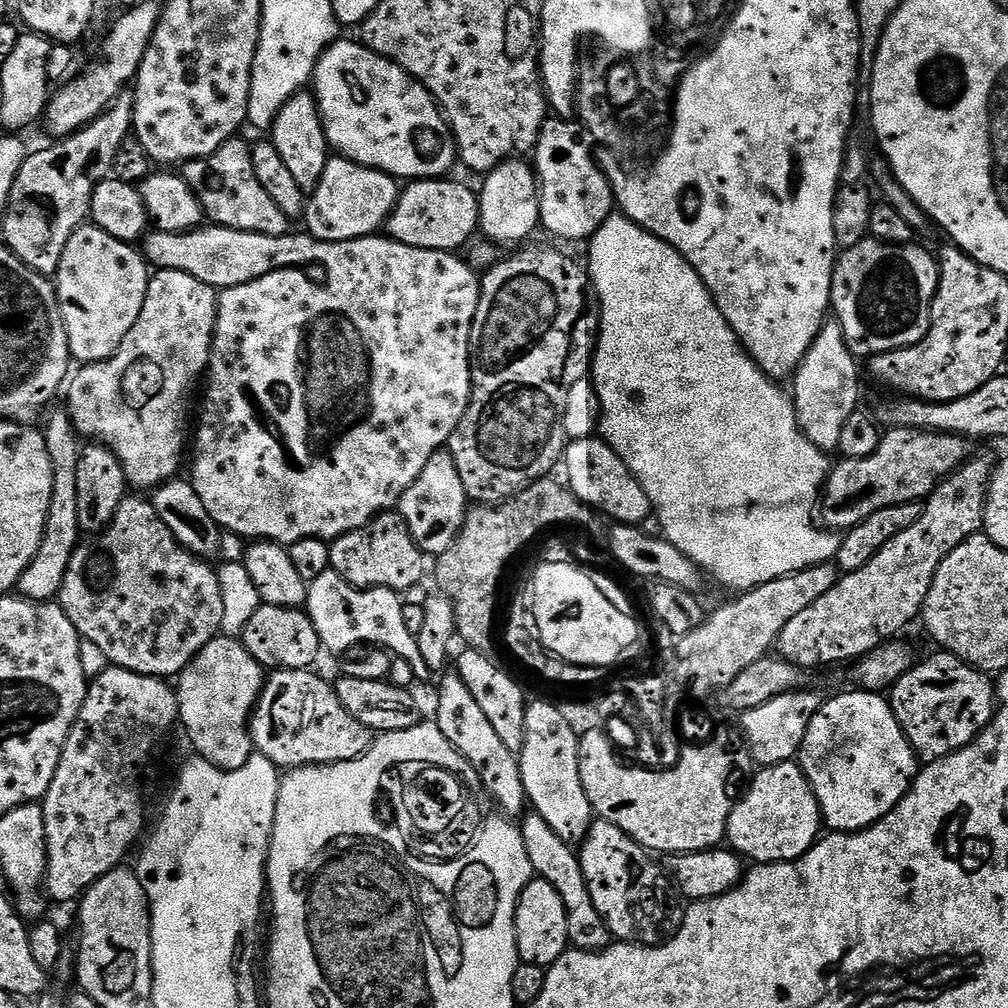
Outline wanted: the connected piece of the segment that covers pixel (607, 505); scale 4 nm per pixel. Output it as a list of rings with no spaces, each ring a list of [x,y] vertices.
[[[603,439],[571,441],[563,453],[562,464],[568,467],[566,484],[576,498],[597,513],[605,512],[612,522],[636,526],[647,516],[653,515],[654,509],[646,490],[624,465],[619,454]]]

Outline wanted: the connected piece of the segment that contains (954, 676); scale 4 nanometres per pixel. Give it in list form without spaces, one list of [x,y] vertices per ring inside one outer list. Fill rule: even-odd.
[[[943,650],[921,664],[913,663],[899,676],[890,689],[890,703],[909,746],[924,762],[965,748],[991,722],[998,707],[993,677]]]

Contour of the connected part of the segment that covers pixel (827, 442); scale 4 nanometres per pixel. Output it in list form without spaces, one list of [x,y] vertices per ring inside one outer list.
[[[834,318],[825,319],[824,324],[818,330],[818,334],[814,338],[814,342],[810,346],[810,350],[806,350],[806,354],[802,358],[802,362],[796,368],[794,375],[791,377],[790,385],[792,384],[792,392],[790,388],[790,399],[792,405],[794,406],[794,410],[796,411],[796,417],[798,418],[798,426],[802,430],[802,434],[806,434],[806,438],[810,438],[810,442],[814,442],[814,446],[818,446],[823,450],[825,454],[835,453],[838,449],[838,438],[842,438],[842,430],[844,429],[844,425],[846,421],[850,419],[850,414],[854,414],[861,407],[860,404],[860,372],[862,376],[862,368],[858,365],[857,357],[852,355],[852,352],[846,346],[846,338],[842,334],[842,326],[840,323]]]

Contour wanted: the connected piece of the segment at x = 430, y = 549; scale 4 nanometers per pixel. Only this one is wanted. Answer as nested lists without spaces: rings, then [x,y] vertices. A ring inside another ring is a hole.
[[[441,450],[434,453],[430,462],[426,462],[426,467],[422,469],[422,474],[418,474],[410,490],[402,494],[398,511],[420,551],[429,557],[439,558],[456,541],[469,504],[462,478],[458,478],[458,468],[454,466],[454,458],[448,451]]]

